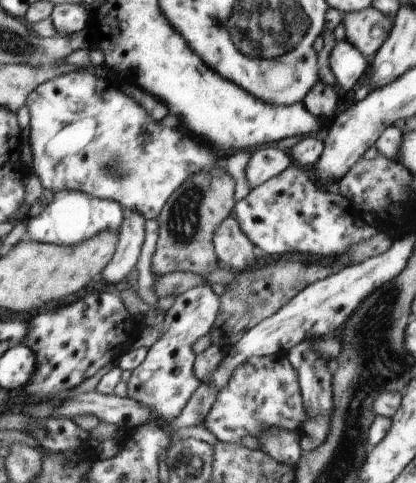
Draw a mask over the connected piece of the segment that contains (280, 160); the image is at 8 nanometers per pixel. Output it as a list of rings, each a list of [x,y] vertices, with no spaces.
[[[270,146],[251,150],[249,162],[244,170],[250,189],[254,190],[273,176],[278,176],[291,163],[291,158],[284,151]]]

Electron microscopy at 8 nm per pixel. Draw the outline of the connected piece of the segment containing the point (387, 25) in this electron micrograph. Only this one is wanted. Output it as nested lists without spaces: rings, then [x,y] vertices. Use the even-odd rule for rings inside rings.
[[[370,5],[366,10],[346,13],[341,22],[345,39],[370,60],[388,38],[394,19],[374,10]]]

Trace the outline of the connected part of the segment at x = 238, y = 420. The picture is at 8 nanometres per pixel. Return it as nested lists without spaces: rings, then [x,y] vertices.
[[[281,351],[270,356],[252,358],[238,366],[230,374],[228,384],[216,396],[203,425],[216,435],[219,441],[238,443],[244,436],[258,438],[262,430],[278,428],[298,431],[303,437],[302,426],[308,420],[297,372]]]

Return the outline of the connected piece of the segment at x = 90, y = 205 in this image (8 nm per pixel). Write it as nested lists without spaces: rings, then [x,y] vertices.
[[[63,190],[54,193],[52,202],[43,207],[36,218],[29,218],[25,238],[56,246],[74,246],[74,244],[90,240],[92,236],[104,230],[118,232],[122,226],[122,220],[124,220],[124,211],[118,202],[96,197],[90,193]]]

